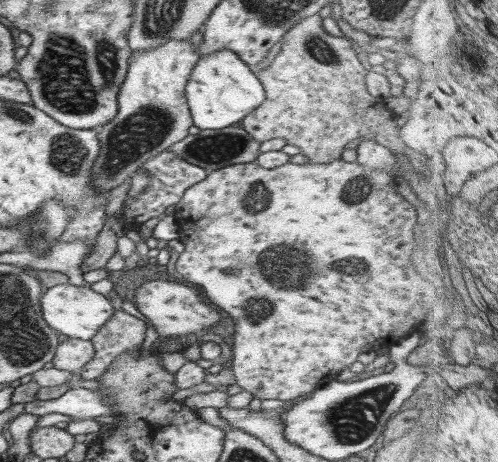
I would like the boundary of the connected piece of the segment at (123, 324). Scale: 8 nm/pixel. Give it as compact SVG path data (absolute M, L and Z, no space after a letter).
M122 309L114 310L109 320L91 337L93 359L77 372L81 380L98 378L123 352L139 350L145 336L145 323Z

